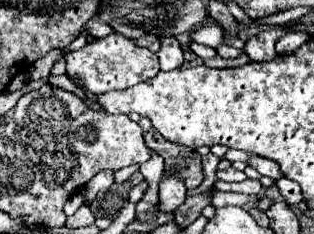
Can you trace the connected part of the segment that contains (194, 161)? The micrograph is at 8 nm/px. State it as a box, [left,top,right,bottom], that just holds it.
[145,129,203,189]

